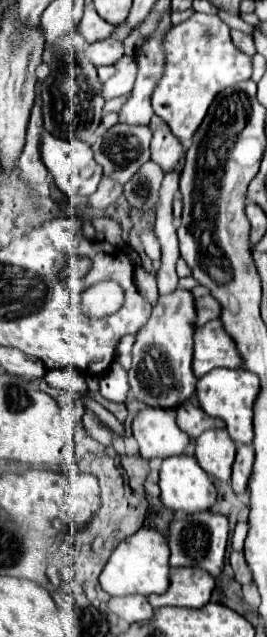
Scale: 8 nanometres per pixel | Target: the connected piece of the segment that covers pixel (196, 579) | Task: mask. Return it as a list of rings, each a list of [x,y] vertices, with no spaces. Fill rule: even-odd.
[[[172,568],[170,588],[164,594],[152,594],[148,602],[154,608],[162,606],[186,606],[202,608],[214,590],[214,578],[194,568]]]

